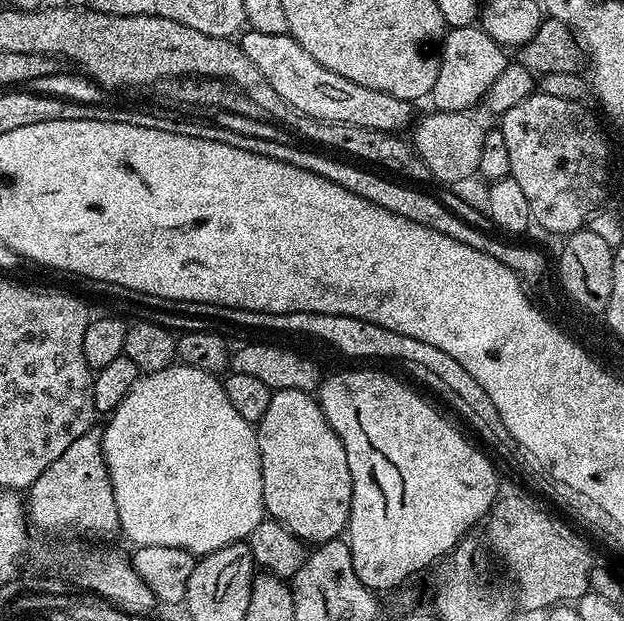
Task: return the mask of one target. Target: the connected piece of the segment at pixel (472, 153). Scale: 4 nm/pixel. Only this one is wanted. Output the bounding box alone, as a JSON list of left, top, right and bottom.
[411,109,486,184]

